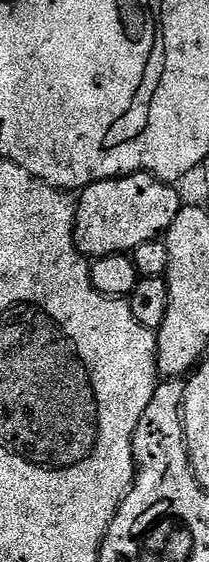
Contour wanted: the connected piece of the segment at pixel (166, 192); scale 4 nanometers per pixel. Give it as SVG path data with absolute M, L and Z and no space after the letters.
M145 172L141 174L128 174L125 178L109 178L103 182L93 182L91 186L85 187L76 198L76 205L74 208L74 243L76 244L76 248L81 254L86 255L87 259L93 260L95 258L103 258L109 254L133 252L140 244L144 244L148 240L165 235L166 230L172 224L172 220L176 220L176 216L182 211L184 205L183 199L178 199L178 194L174 190L177 189L175 189L173 185L162 182L159 178L155 178L154 175Z

